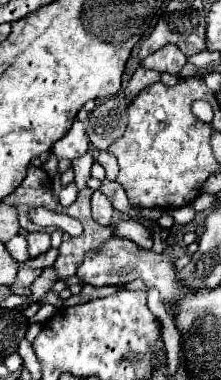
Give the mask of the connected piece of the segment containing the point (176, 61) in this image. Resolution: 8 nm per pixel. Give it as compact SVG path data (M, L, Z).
M165 45L141 61L145 69L155 69L159 73L171 73L171 75L177 75L185 63L187 57L177 49L177 45Z

